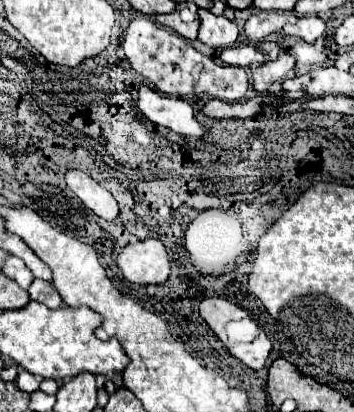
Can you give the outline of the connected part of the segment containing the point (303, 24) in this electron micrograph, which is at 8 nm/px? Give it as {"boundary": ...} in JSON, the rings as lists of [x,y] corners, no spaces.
{"boundary":[[[304,16],[304,18],[298,18],[296,24],[284,26],[284,34],[302,38],[304,42],[316,42],[324,34],[324,30],[326,30],[326,24],[318,16]]]}

